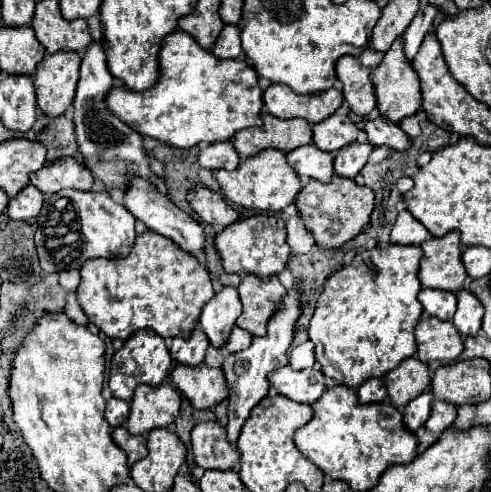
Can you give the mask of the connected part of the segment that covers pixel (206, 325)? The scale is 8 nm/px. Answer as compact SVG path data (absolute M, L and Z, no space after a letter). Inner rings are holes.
M222 287L204 307L200 315L200 327L208 335L212 347L222 347L242 313L236 287Z

